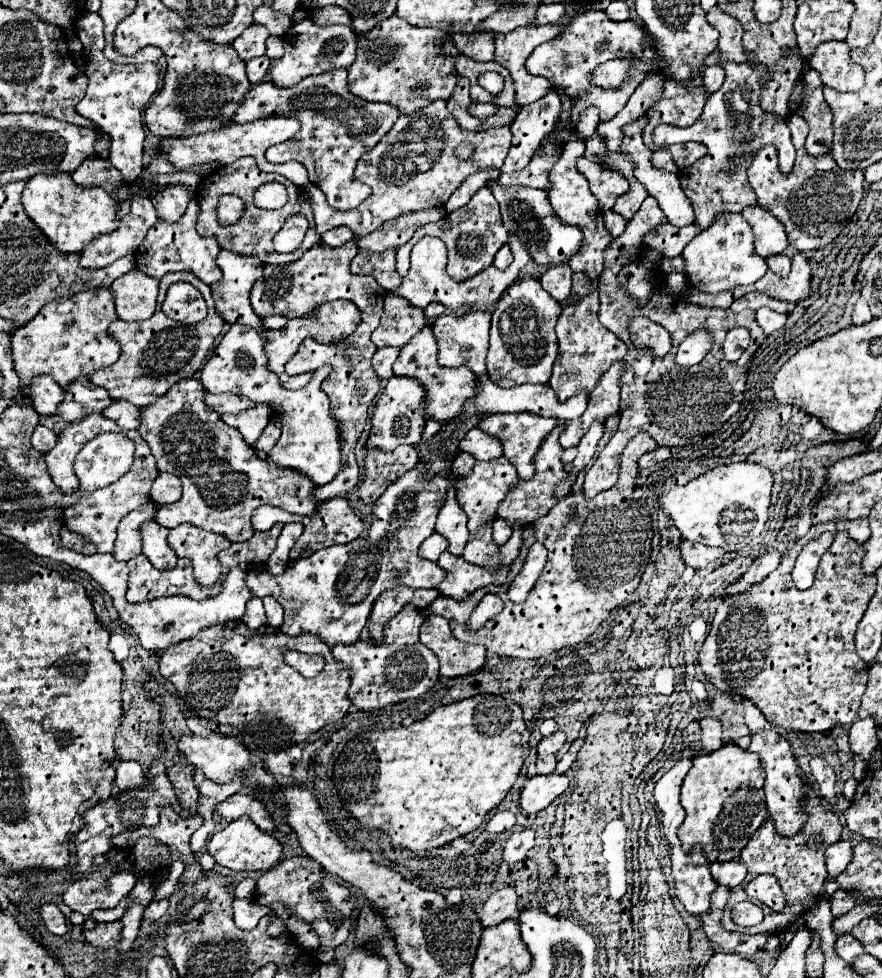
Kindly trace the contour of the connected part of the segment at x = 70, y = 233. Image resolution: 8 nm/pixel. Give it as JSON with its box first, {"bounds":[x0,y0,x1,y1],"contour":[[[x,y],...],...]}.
{"bounds":[22,173,118,253],"contour":[[[38,173],[26,181],[22,195],[24,211],[32,217],[44,235],[62,253],[80,253],[98,235],[110,233],[118,227],[118,205],[100,187],[80,187],[72,181],[70,173]]]}

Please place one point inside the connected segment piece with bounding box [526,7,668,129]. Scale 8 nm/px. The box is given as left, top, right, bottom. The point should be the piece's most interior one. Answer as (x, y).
(567, 62)

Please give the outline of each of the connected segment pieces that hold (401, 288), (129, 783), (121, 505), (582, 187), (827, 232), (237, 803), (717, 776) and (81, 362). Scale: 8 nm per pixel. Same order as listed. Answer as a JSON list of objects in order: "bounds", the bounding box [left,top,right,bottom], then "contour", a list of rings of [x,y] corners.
[{"bounds":[392,235,530,313],"contour":[[[510,235],[508,245],[510,245],[512,255],[514,255],[514,261],[508,269],[500,271],[496,267],[488,267],[488,269],[480,271],[478,275],[470,277],[468,281],[454,281],[446,273],[446,247],[444,247],[444,243],[436,237],[424,237],[420,243],[414,245],[412,255],[410,255],[410,271],[402,279],[402,283],[392,291],[392,295],[400,295],[410,305],[420,307],[420,309],[424,309],[430,301],[438,301],[438,303],[446,305],[446,309],[452,313],[458,313],[460,309],[468,311],[468,309],[478,309],[478,307],[492,307],[502,297],[502,293],[516,281],[520,269],[530,261],[528,251],[518,237]]]},{"bounds":[114,761,146,793],"contour":[[[118,761],[116,765],[116,779],[114,779],[114,793],[120,789],[136,789],[146,783],[142,771],[138,771],[136,761]]]},{"bounds":[64,431,158,553],"contour":[[[126,431],[126,437],[130,441],[134,441],[134,463],[130,467],[130,471],[120,477],[116,483],[97,490],[86,497],[86,505],[72,505],[64,511],[64,525],[68,531],[72,533],[80,533],[86,541],[92,541],[92,545],[96,545],[98,553],[112,553],[114,551],[114,541],[116,541],[116,527],[118,521],[128,515],[130,511],[134,511],[136,507],[144,505],[150,499],[150,487],[152,481],[158,477],[158,469],[156,469],[156,461],[150,453],[148,443],[140,437],[138,431]]]},{"bounds":[548,135,610,279],"contour":[[[572,135],[572,139],[564,145],[564,151],[562,151],[558,163],[550,171],[552,187],[548,189],[548,197],[550,197],[550,205],[552,205],[554,213],[560,217],[560,221],[580,227],[580,231],[583,233],[582,246],[568,262],[569,266],[572,267],[573,272],[583,272],[590,279],[598,279],[598,275],[602,273],[602,267],[604,267],[602,251],[610,243],[610,233],[604,227],[604,217],[598,207],[598,201],[590,193],[588,179],[584,175],[580,175],[576,169],[576,159],[582,155],[584,155],[584,141],[578,139],[576,135]]]},{"bounds":[748,115,864,249],"contour":[[[790,115],[786,125],[792,133],[792,143],[796,147],[794,169],[788,175],[782,175],[778,167],[774,167],[774,147],[762,147],[748,167],[748,181],[758,197],[758,203],[772,211],[772,215],[784,223],[788,243],[794,249],[822,249],[832,241],[834,229],[842,229],[844,221],[852,219],[852,209],[858,209],[864,191],[864,171],[840,169],[830,153],[824,157],[808,155],[808,151],[804,149],[804,141],[808,135],[808,123],[804,121],[804,117]]]},{"bounds":[214,793,276,833],"contour":[[[234,793],[226,801],[218,803],[214,807],[214,813],[218,817],[226,819],[226,821],[234,821],[234,819],[238,819],[242,815],[248,815],[262,831],[268,831],[268,833],[276,831],[270,813],[264,809],[264,805],[258,799],[254,799],[248,793]]]},{"bounds":[678,743,768,863],"contour":[[[726,743],[708,755],[696,755],[692,769],[682,783],[680,795],[682,807],[686,811],[686,819],[678,829],[682,849],[690,853],[694,845],[702,845],[704,857],[710,863],[738,859],[748,839],[762,825],[762,821],[768,819],[768,807],[762,807],[762,785],[764,773],[760,769],[758,757],[736,747],[734,743]]]},{"bounds":[12,289,120,393],"contour":[[[92,289],[84,293],[76,293],[72,297],[64,297],[58,301],[52,301],[40,309],[40,313],[16,329],[12,333],[12,353],[14,353],[14,367],[16,373],[20,375],[20,389],[22,393],[28,393],[28,385],[32,377],[36,375],[52,375],[54,381],[58,381],[60,387],[66,387],[74,379],[90,377],[94,371],[112,365],[120,357],[120,343],[108,333],[108,327],[116,321],[116,311],[114,311],[114,301],[112,301],[112,291],[110,289]]]}]

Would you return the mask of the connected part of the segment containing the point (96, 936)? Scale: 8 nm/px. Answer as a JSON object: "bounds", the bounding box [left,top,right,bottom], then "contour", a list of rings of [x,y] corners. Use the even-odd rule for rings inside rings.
{"bounds":[84,921,122,949],"contour":[[[120,921],[98,923],[96,929],[92,929],[92,931],[84,929],[84,937],[90,945],[94,945],[98,949],[108,949],[108,947],[114,947],[120,941],[120,929],[122,929]]]}

